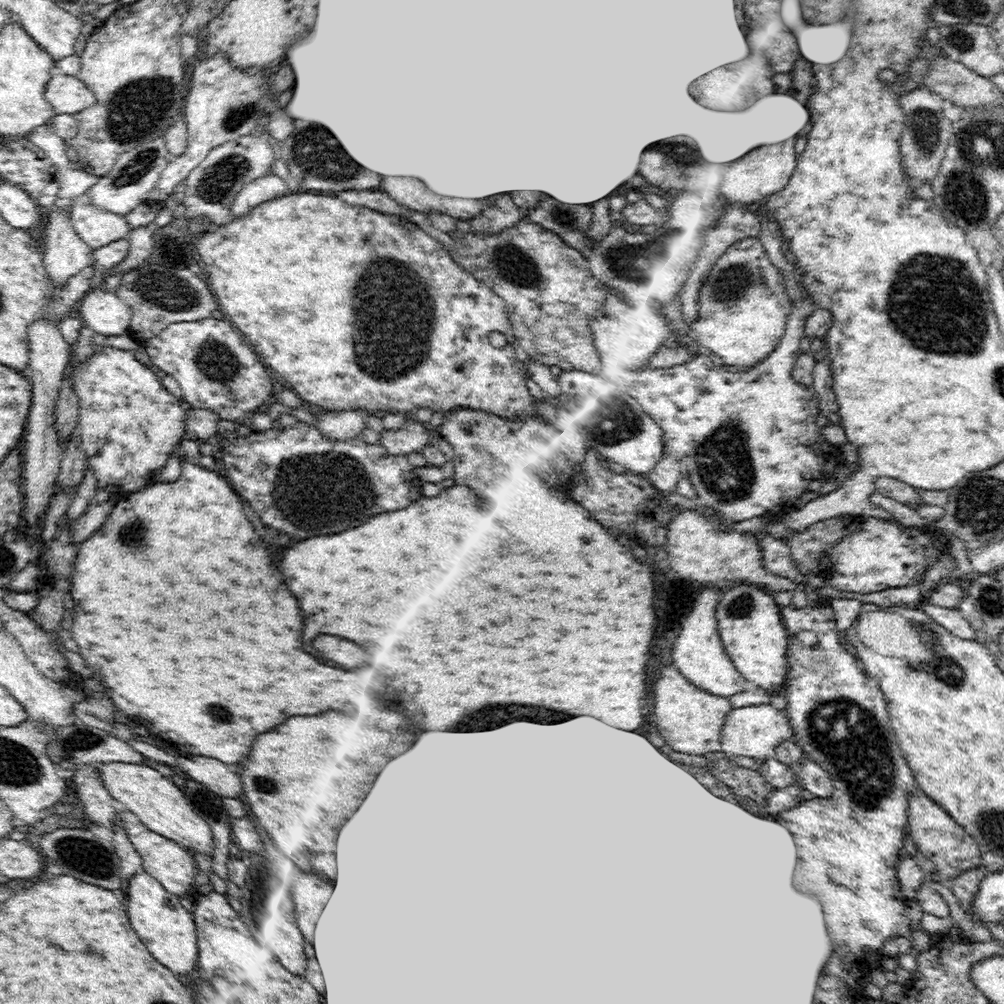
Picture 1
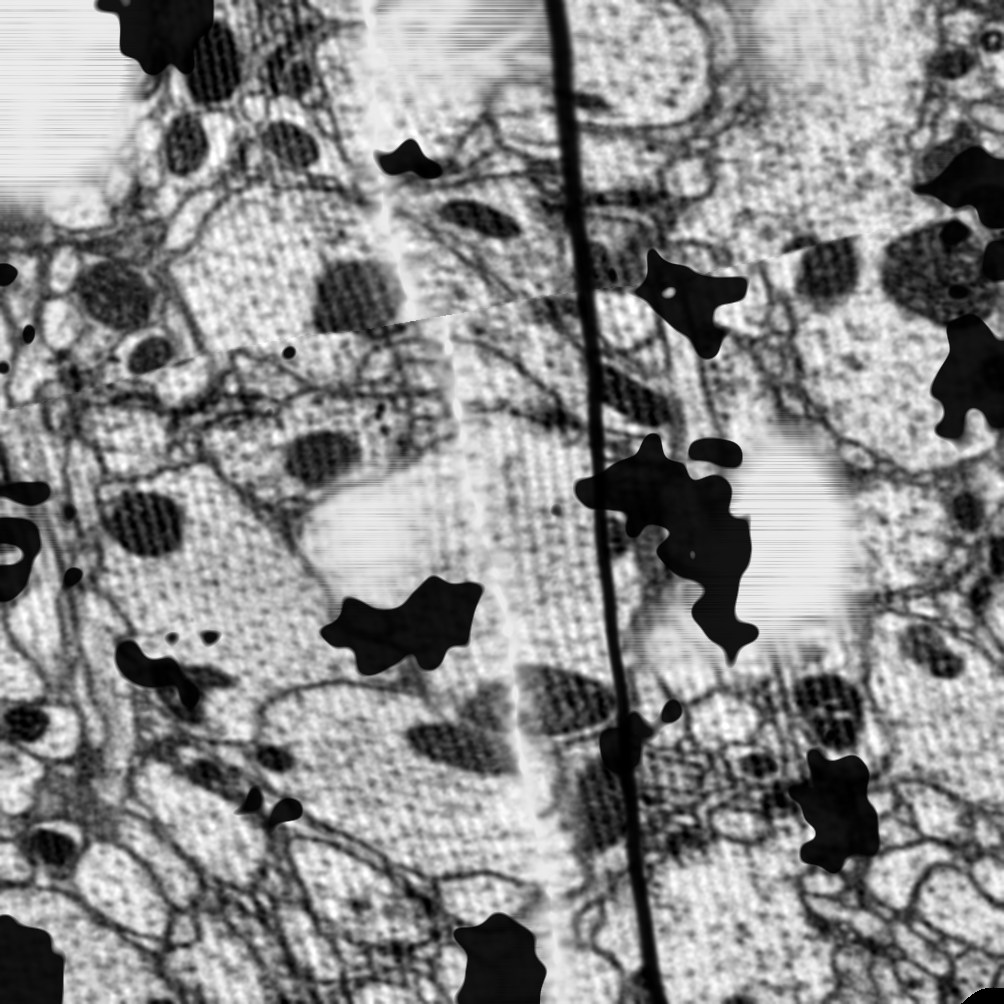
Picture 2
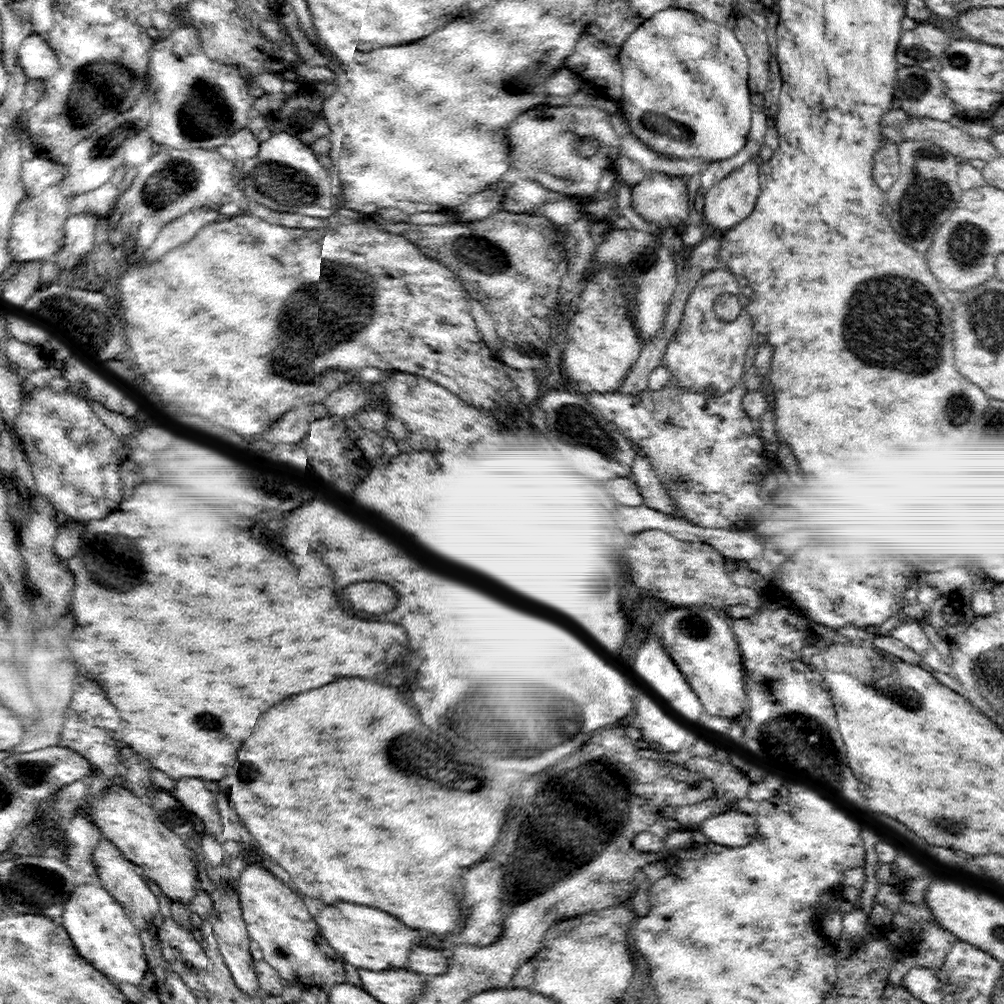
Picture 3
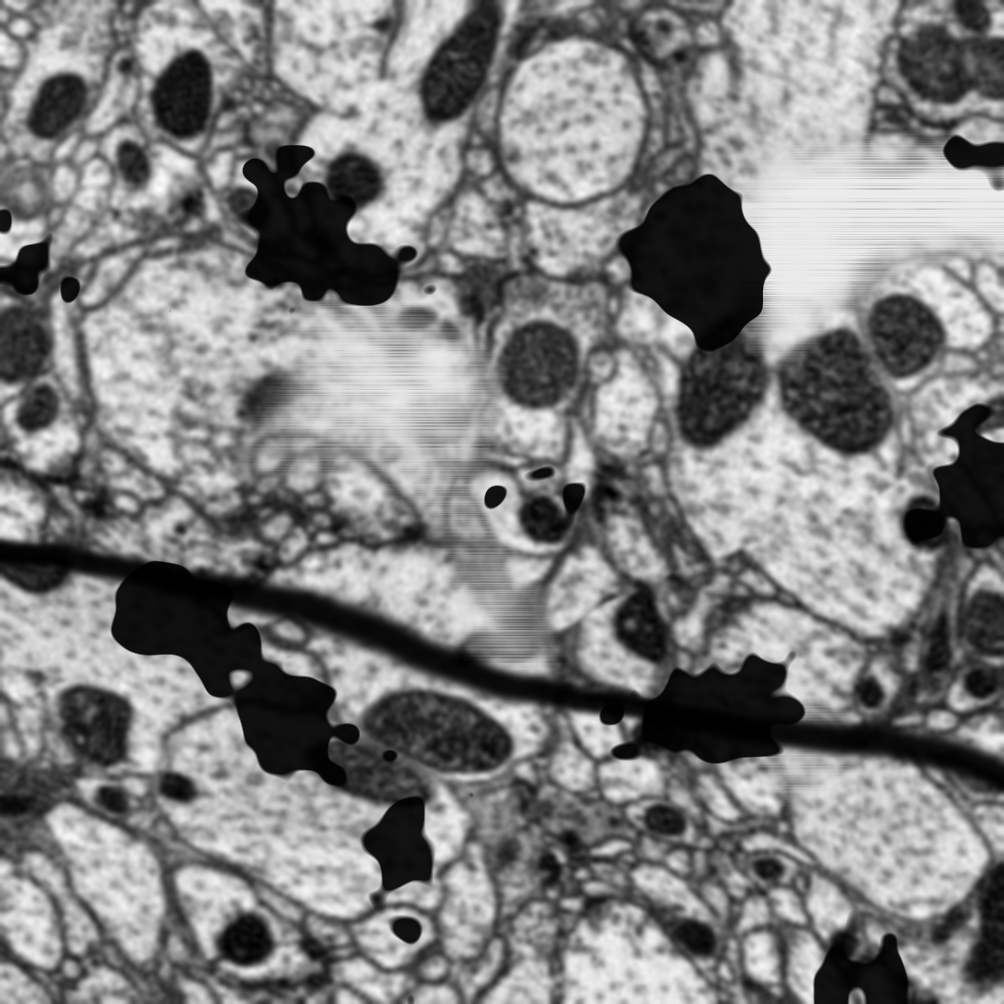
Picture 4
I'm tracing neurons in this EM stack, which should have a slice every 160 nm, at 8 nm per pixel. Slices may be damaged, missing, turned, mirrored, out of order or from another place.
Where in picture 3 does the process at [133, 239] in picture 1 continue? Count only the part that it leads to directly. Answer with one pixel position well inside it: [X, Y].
[81, 229]

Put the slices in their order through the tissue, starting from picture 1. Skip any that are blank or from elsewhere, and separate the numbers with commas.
1, 3, 2, 4

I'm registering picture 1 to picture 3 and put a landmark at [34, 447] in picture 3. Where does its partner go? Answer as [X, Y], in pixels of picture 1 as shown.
[107, 417]

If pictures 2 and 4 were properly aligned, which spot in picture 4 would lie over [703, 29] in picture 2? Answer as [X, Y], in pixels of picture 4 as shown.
[646, 92]

